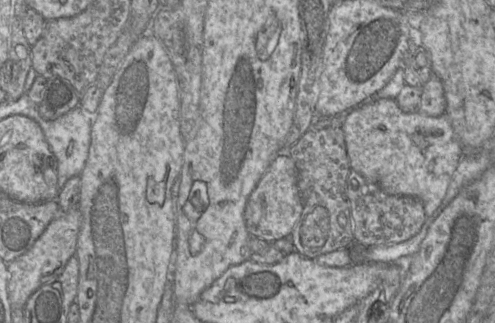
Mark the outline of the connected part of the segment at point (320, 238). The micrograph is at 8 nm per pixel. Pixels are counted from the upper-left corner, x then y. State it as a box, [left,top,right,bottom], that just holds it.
[301,206,329,258]

